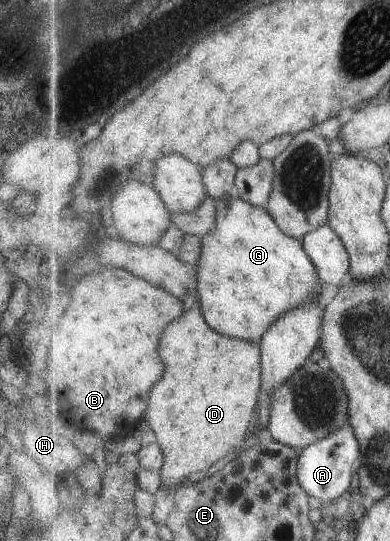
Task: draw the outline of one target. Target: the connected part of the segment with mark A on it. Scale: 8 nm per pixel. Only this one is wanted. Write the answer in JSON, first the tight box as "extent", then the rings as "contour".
{"extent":[297,422,361,503],"contour":[[[348,422],[342,429],[300,451],[297,474],[299,481],[310,496],[317,497],[323,503],[340,498],[352,486],[354,464],[358,456],[361,456],[361,446],[358,446],[354,429]]]}

